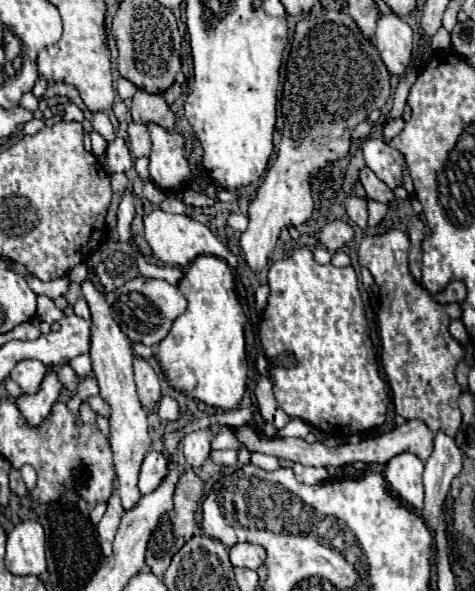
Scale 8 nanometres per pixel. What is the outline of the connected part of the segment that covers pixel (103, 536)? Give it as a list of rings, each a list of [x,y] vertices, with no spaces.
[[[112,493],[112,497],[108,499],[108,509],[106,509],[102,521],[98,523],[97,539],[103,556],[108,557],[112,553],[112,541],[116,537],[122,513],[124,513],[124,509],[120,505],[120,497],[118,497],[118,493]]]

